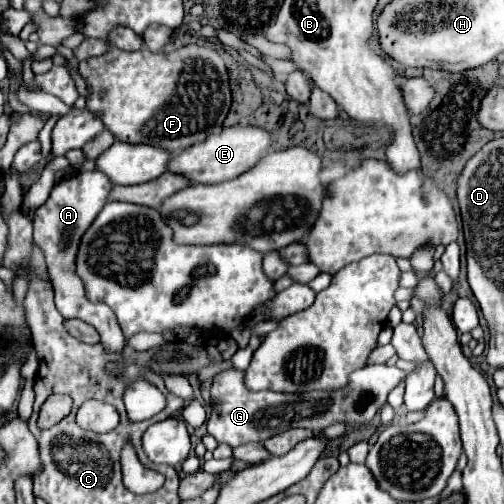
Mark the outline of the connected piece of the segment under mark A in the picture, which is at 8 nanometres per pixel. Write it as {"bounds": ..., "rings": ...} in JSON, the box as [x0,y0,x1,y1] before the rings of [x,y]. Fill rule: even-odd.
{"bounds":[33,172,125,352],"rings":[[[77,172],[75,176],[65,178],[63,182],[55,184],[51,190],[49,200],[37,210],[35,220],[33,220],[33,240],[39,244],[39,248],[45,254],[47,268],[51,274],[53,282],[53,292],[55,292],[55,306],[63,318],[79,318],[99,332],[99,342],[107,352],[117,352],[123,350],[125,346],[125,336],[117,324],[117,318],[113,316],[111,308],[105,304],[93,304],[85,296],[85,288],[81,278],[75,274],[75,254],[81,236],[85,230],[91,226],[103,204],[107,202],[107,196],[111,192],[113,184],[109,178],[101,172]]]}

